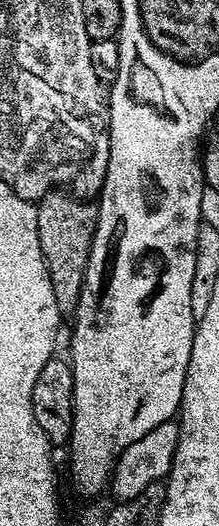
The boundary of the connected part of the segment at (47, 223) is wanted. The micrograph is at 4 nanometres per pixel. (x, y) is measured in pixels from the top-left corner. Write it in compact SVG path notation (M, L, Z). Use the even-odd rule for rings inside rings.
M59 188L52 190L37 203L37 236L41 240L41 252L49 268L53 296L57 296L60 311L74 311L79 303L97 219L99 212L94 201L77 198Z

